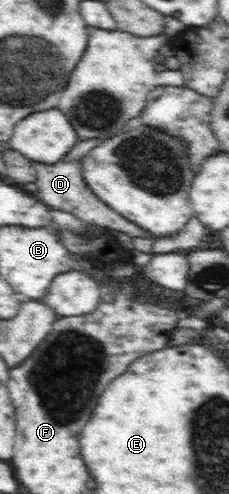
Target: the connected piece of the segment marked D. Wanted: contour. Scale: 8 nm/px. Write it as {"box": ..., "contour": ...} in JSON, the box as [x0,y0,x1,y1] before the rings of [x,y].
{"box":[30,138,154,239],"contour":[[[78,138],[74,146],[70,148],[66,155],[56,163],[46,164],[31,160],[32,168],[34,169],[34,177],[30,180],[34,184],[34,192],[37,198],[42,202],[56,208],[56,210],[64,210],[74,213],[80,219],[91,224],[106,225],[112,230],[119,230],[128,234],[130,237],[141,237],[154,239],[152,234],[141,230],[140,226],[135,226],[124,215],[116,212],[116,209],[110,208],[105,202],[102,202],[86,185],[81,177],[81,158],[91,149],[94,148],[100,140]]]}

